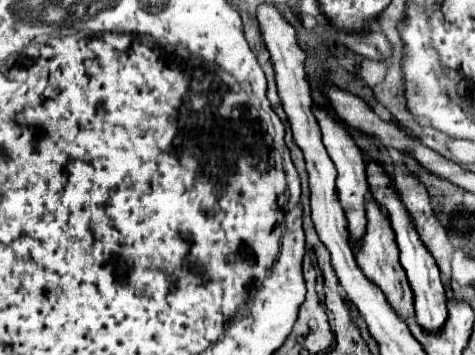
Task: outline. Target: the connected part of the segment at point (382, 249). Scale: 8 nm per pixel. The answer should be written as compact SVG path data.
M374 200L366 202L366 216L368 216L368 226L366 226L366 236L362 238L358 250L356 250L356 262L360 266L360 270L366 274L368 280L372 280L372 284L380 286L380 290L384 292L384 296L388 298L388 304L392 306L392 310L396 310L396 314L400 314L402 320L408 320L414 316L414 294L410 290L410 284L406 280L406 270L400 264L400 252L396 246L396 236L394 230L390 226L390 220L382 214L380 206Z

